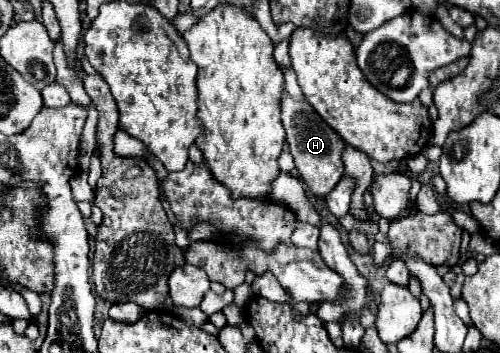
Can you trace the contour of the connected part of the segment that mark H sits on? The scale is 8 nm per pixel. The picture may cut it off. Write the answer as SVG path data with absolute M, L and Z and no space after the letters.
M283 93L283 99L281 99L281 121L283 121L285 133L287 133L289 151L295 157L295 167L299 169L301 179L309 185L309 189L315 195L327 197L335 189L337 181L345 175L343 159L341 159L345 141L341 139L341 135L337 135L335 129L331 129L315 113L315 109L307 101L295 101L287 93Z

